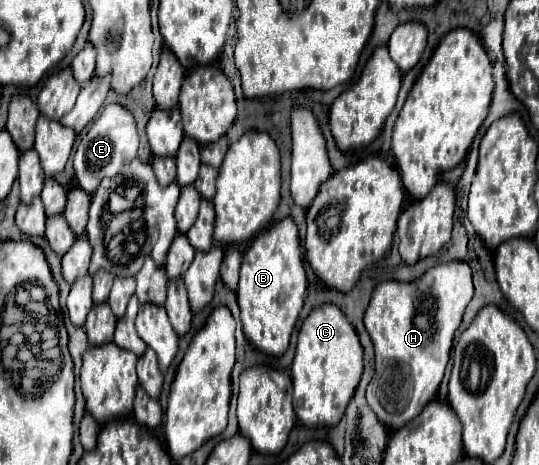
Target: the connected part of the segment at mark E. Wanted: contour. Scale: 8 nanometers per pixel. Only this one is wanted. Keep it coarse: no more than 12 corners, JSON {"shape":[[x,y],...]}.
{"shape":[[108,105],[80,139],[74,173],[86,193],[138,157],[132,113]]}

